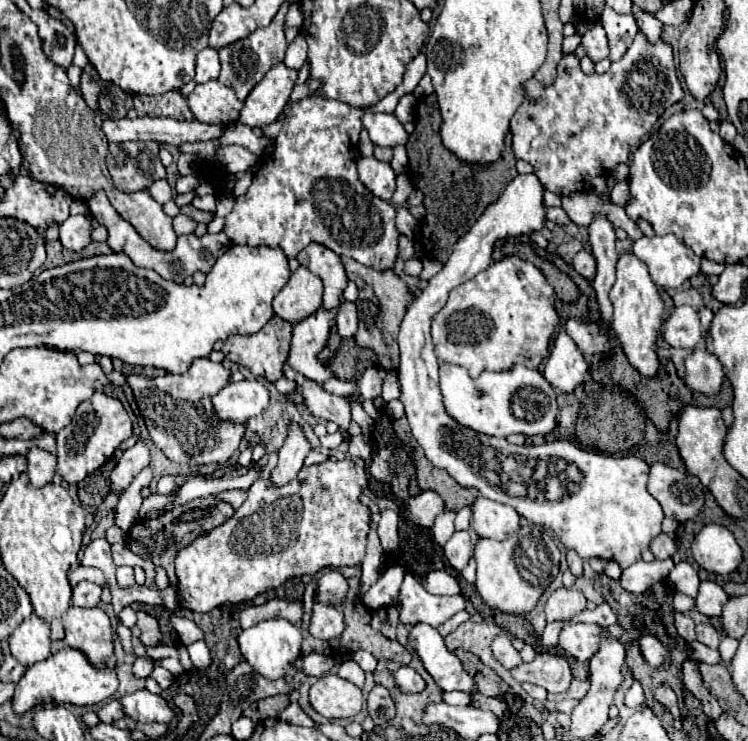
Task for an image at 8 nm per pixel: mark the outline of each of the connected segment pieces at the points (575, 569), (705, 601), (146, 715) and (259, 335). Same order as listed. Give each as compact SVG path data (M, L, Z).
M567 551L567 565L569 565L569 571L571 571L575 577L581 577L581 575L583 575L583 559L581 559L577 553Z
M703 581L699 585L699 593L697 593L697 609L707 615L707 617L715 617L721 615L723 605L727 603L729 595L723 591L721 585L717 585L715 581Z
M147 689L121 697L121 703L123 703L125 715L129 715L131 719L141 721L141 723L151 723L151 721L171 723L173 715L175 715L173 709L169 707L169 703L161 695L153 695Z
M271 317L271 321L253 335L231 335L225 341L221 351L223 351L225 359L229 359L231 363L239 361L239 365L249 369L253 375L265 377L267 381L275 383L279 377L283 377L283 365L287 361L289 341L291 341L291 323L287 323L279 317Z

